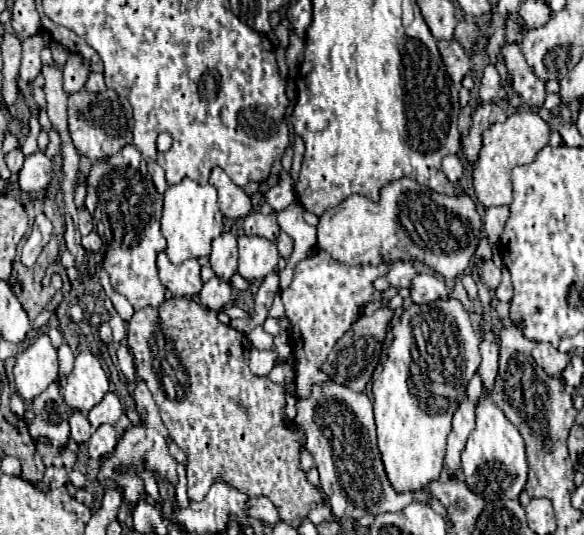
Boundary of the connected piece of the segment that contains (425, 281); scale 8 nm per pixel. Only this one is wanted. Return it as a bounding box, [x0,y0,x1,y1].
[410,273,450,305]

